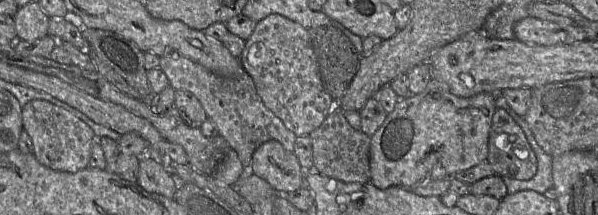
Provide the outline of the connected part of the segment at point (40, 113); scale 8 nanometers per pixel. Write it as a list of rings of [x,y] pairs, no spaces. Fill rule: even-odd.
[[[45,100],[29,101],[22,107],[22,126],[32,140],[34,157],[42,165],[71,173],[88,167],[96,136],[84,121],[66,109]]]

